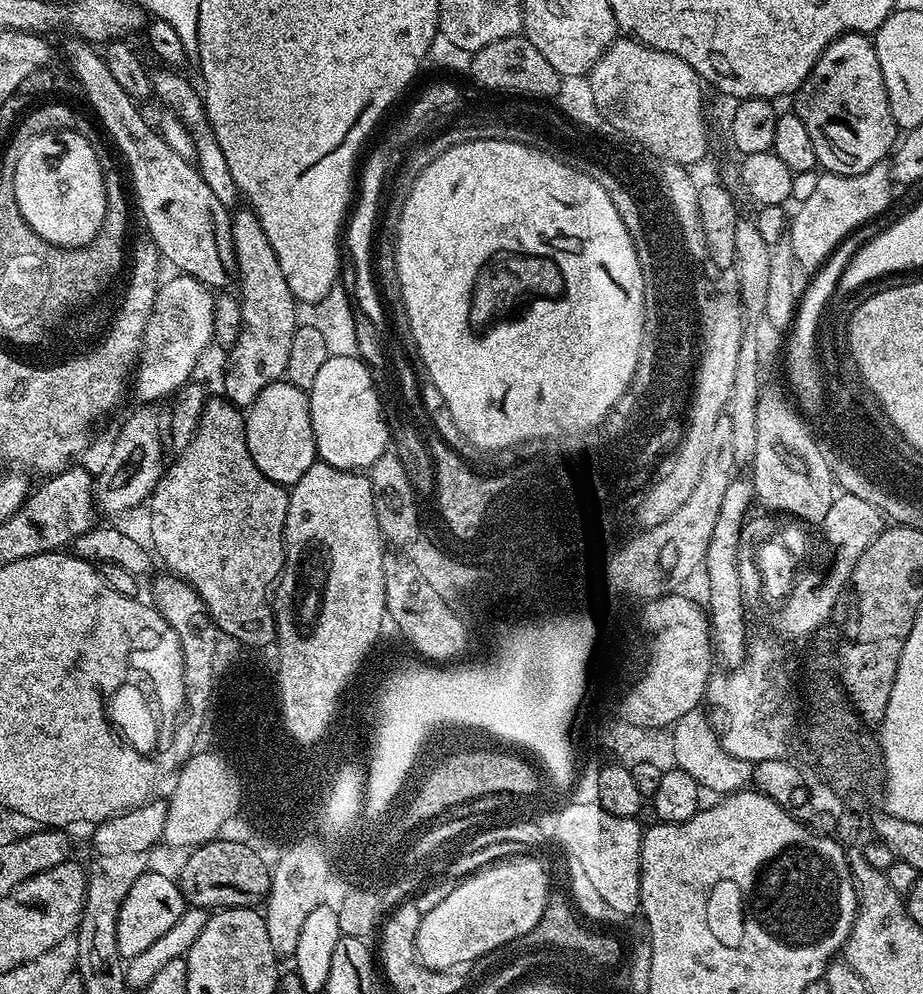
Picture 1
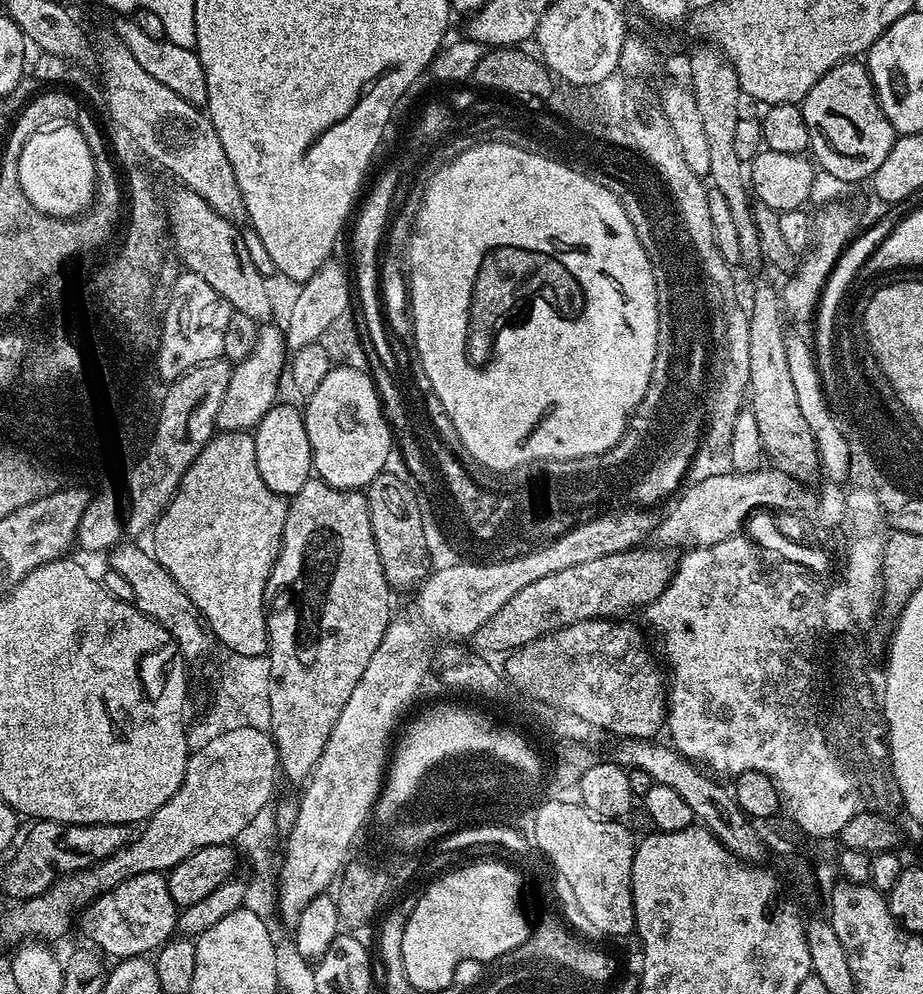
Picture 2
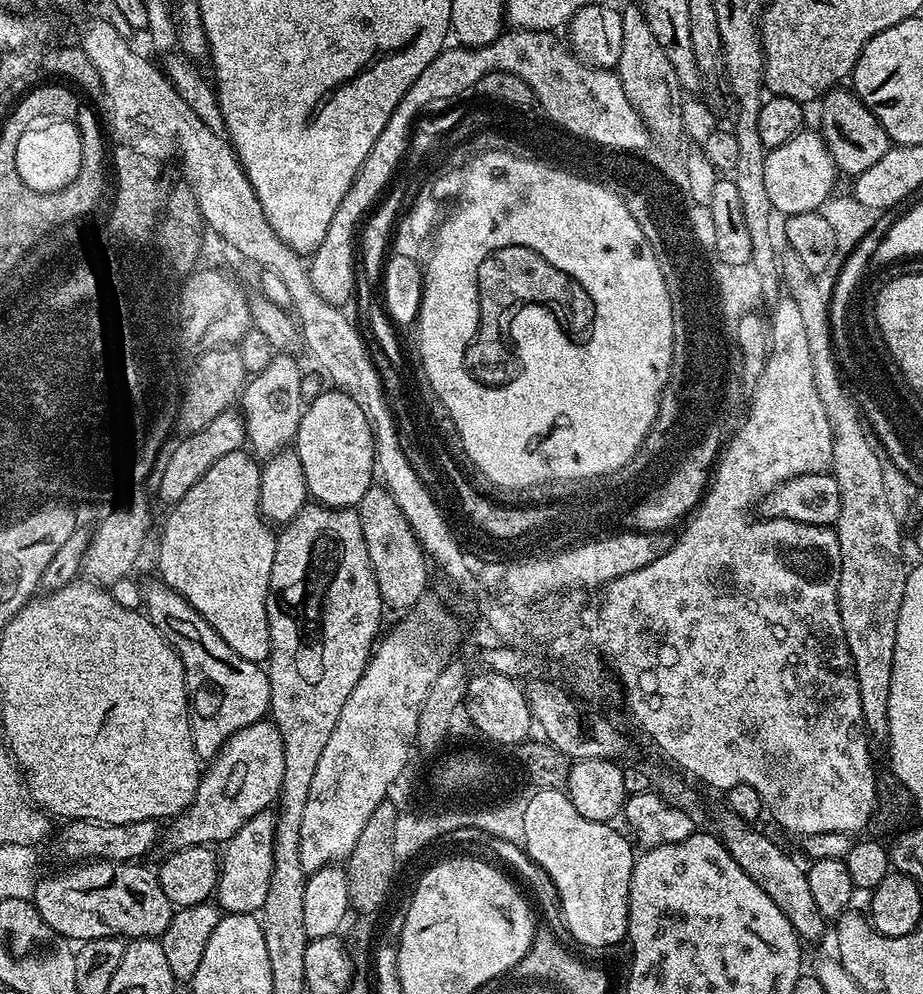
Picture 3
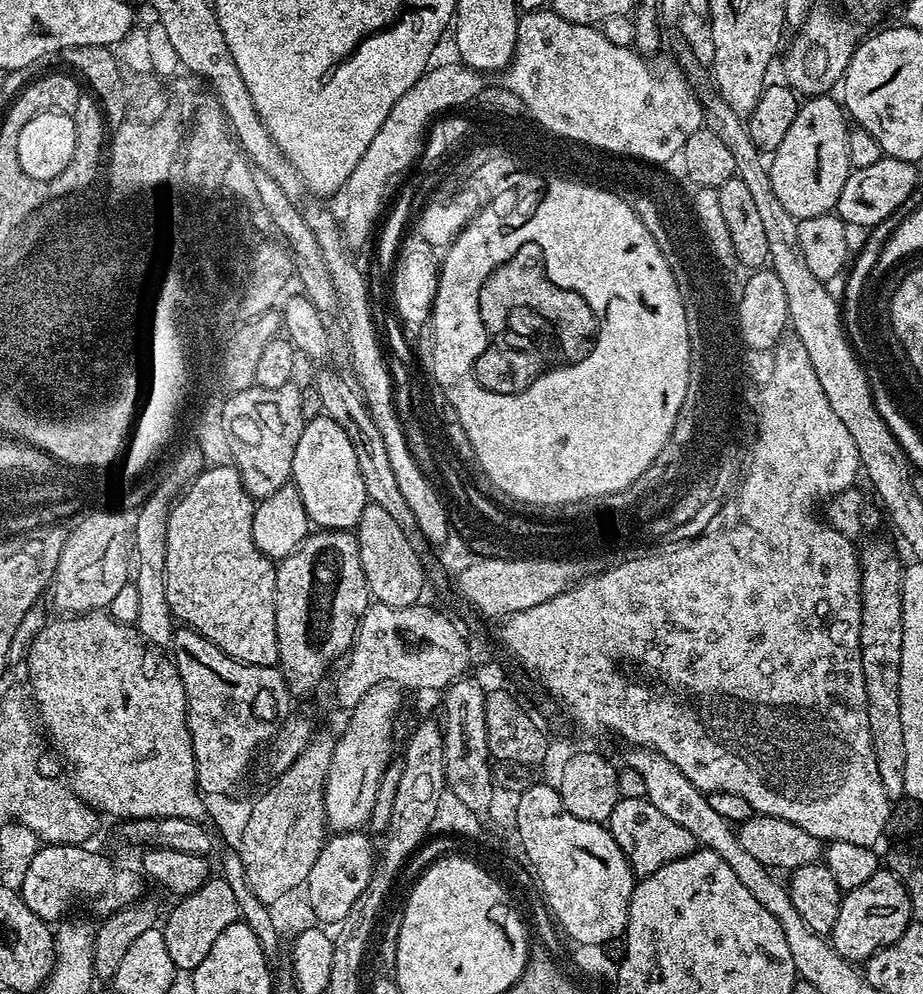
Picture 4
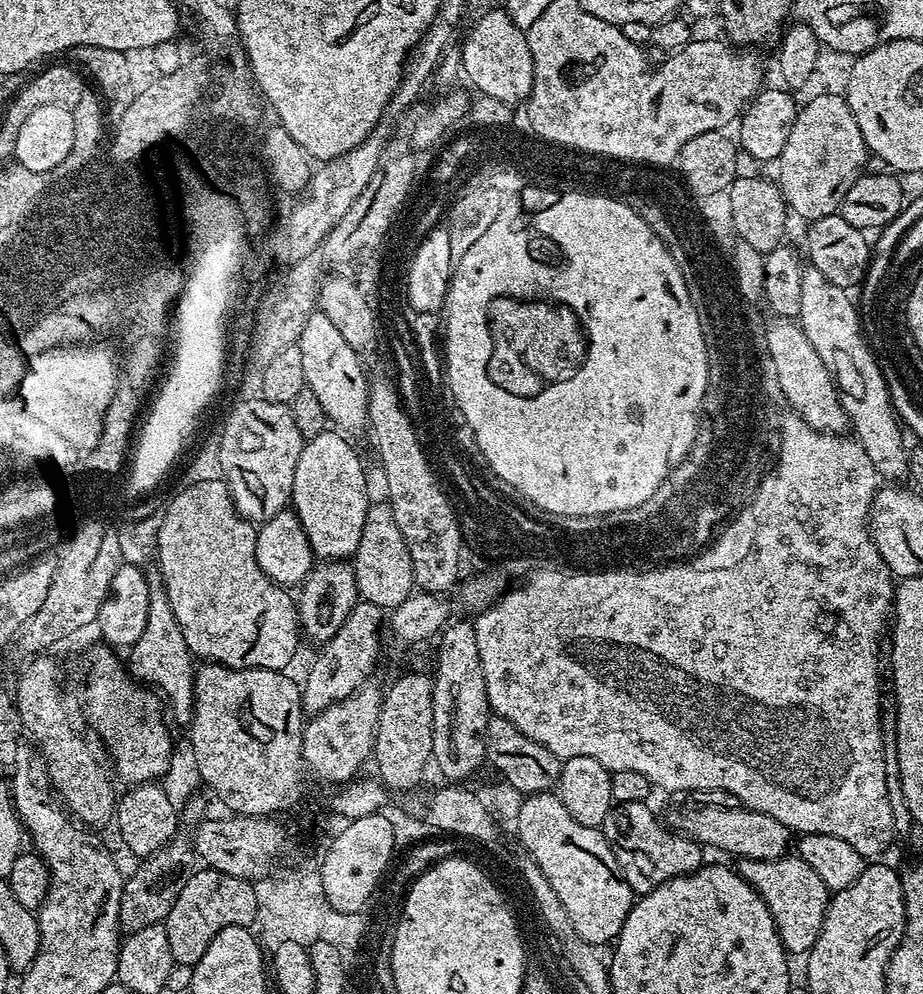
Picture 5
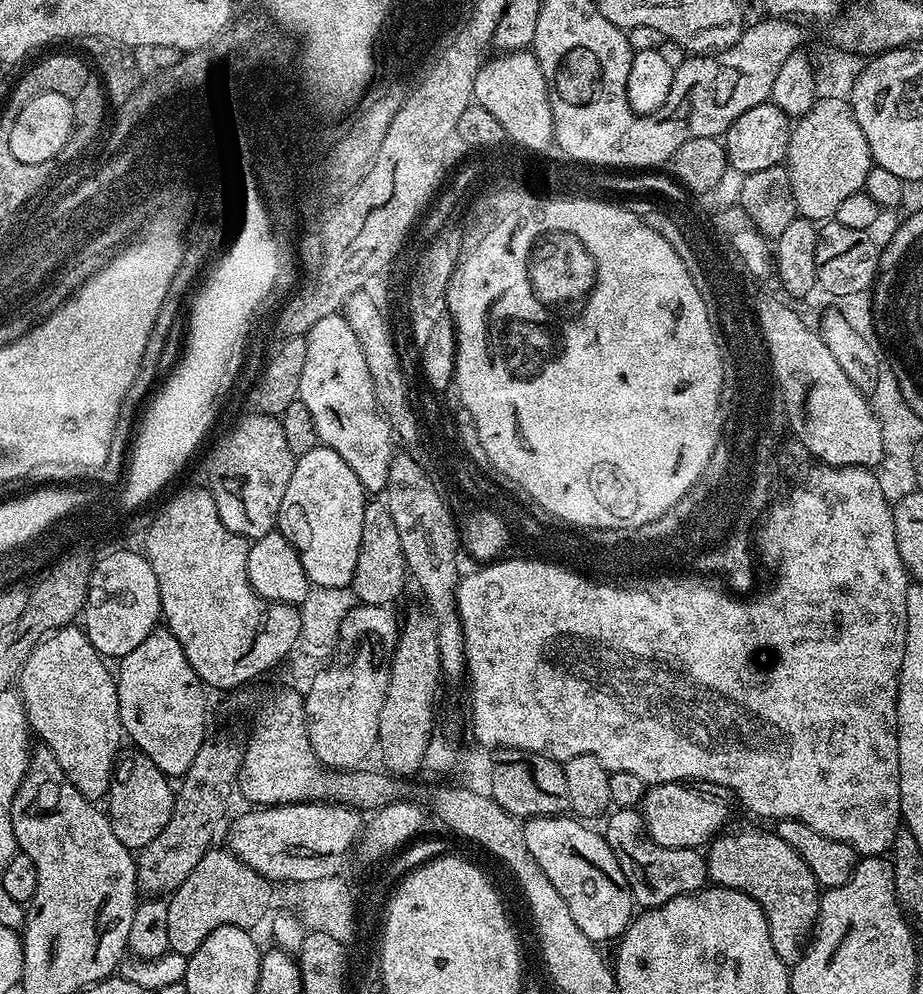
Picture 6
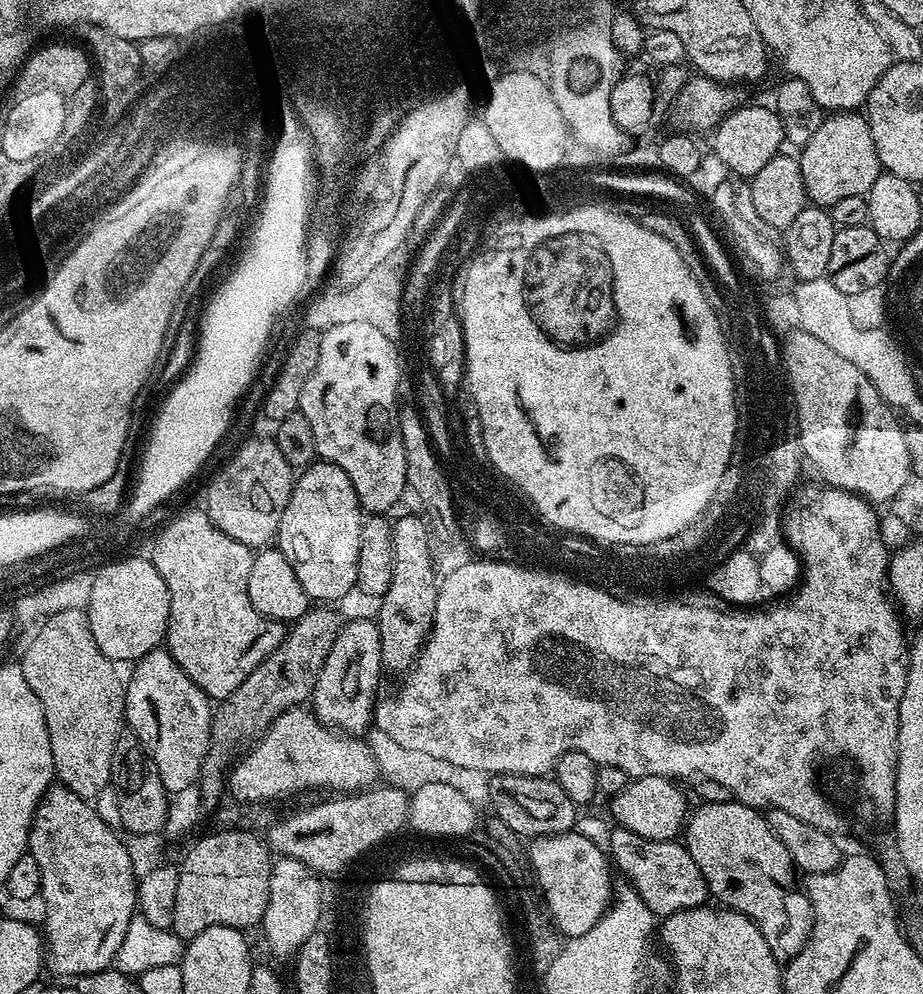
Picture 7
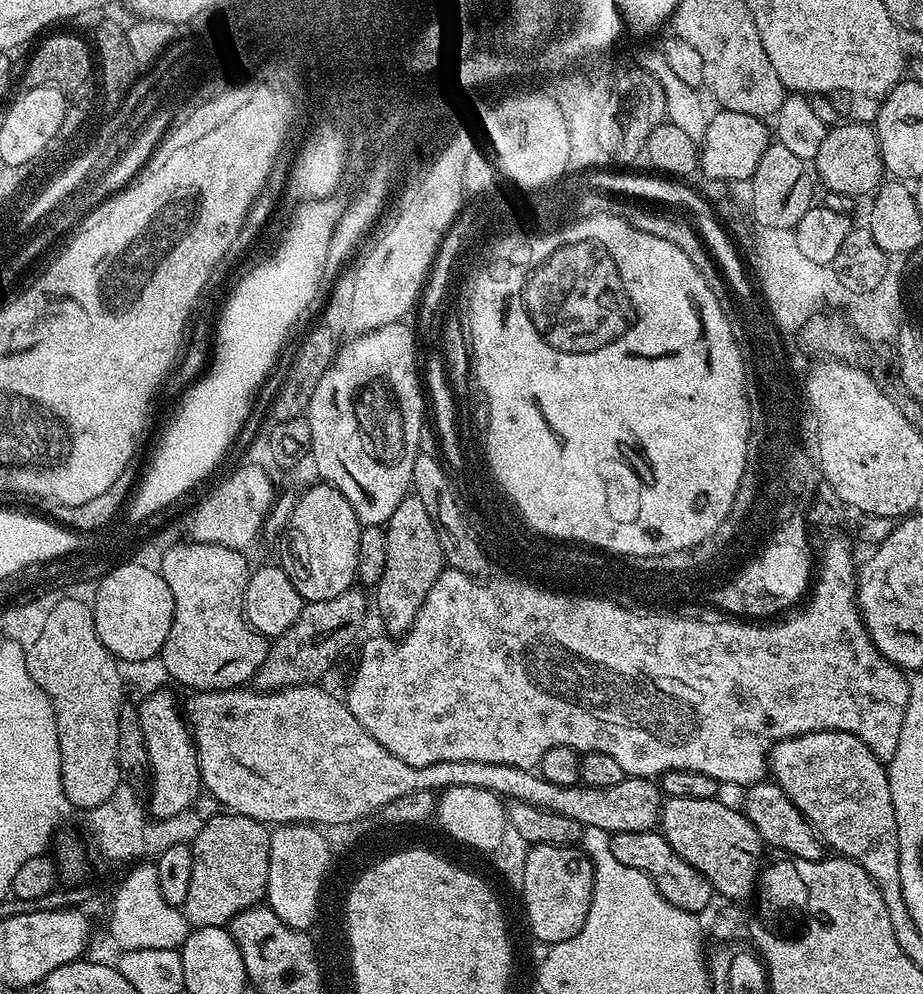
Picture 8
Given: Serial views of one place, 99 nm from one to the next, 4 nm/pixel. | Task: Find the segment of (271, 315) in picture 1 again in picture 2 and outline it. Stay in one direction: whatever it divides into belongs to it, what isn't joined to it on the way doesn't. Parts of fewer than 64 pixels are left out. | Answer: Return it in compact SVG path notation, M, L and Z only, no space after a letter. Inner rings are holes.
M261 327L257 331L252 352L232 368L226 394L222 394L220 409L214 414L215 427L222 432L246 432L255 429L271 410L272 405L277 403L278 396L272 393L272 383L275 382L279 372L281 375L285 364L286 341L283 331L279 327L277 329Z

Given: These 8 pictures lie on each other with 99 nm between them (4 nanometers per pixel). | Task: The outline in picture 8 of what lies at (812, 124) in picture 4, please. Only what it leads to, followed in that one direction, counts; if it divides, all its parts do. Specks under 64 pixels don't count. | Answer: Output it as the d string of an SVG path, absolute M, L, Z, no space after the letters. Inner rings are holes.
M838 124L829 127L814 159L814 172L819 183L821 180L829 192L853 198L875 193L886 176L875 127L872 124Z

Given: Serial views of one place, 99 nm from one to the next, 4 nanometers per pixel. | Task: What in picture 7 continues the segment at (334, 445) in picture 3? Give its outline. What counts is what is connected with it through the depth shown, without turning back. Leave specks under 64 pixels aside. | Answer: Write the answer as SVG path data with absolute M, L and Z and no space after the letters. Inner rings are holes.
M313 462L295 477L276 535L279 550L286 554L290 566L294 566L294 574L298 574L298 582L302 582L302 590L306 590L309 601L332 602L328 600L340 600L354 592L358 574L358 542L362 538L364 517L358 494L350 478L346 478L346 470L327 462Z

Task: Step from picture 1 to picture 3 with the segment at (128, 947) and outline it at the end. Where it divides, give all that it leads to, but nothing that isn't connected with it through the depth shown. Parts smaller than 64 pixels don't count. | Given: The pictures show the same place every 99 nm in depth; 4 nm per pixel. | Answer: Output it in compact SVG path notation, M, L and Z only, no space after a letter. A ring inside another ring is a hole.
M128 866L121 876L101 888L68 888L64 876L44 876L35 881L31 901L46 923L69 942L119 936L129 941L163 937L170 926L174 905L160 885L159 875L148 868Z

